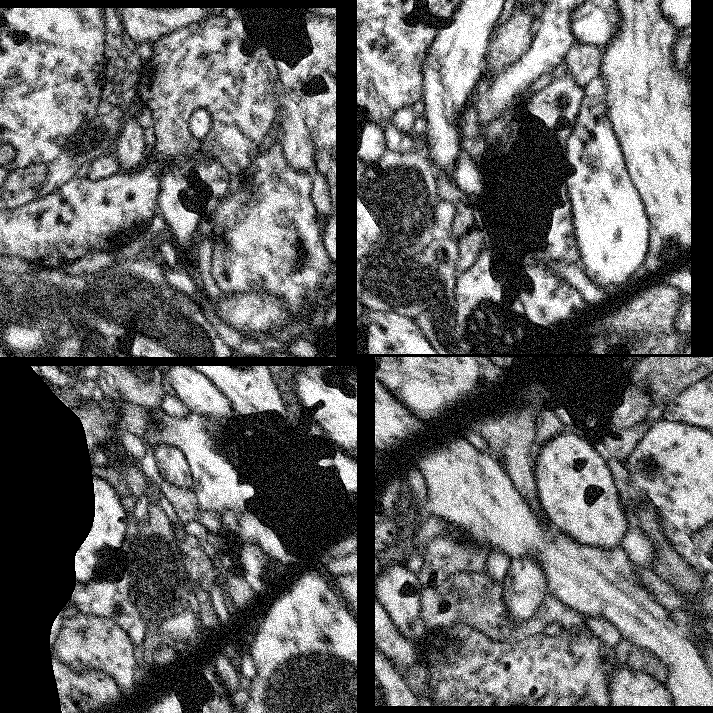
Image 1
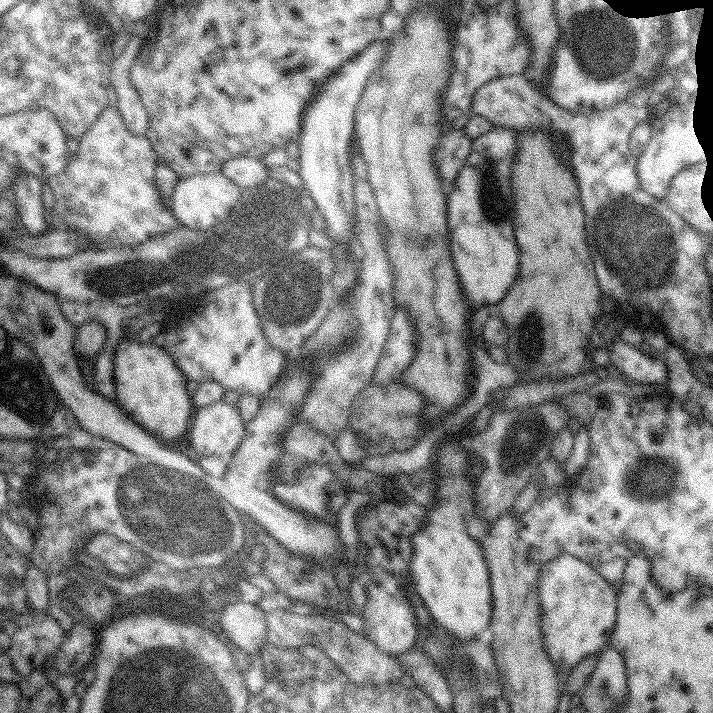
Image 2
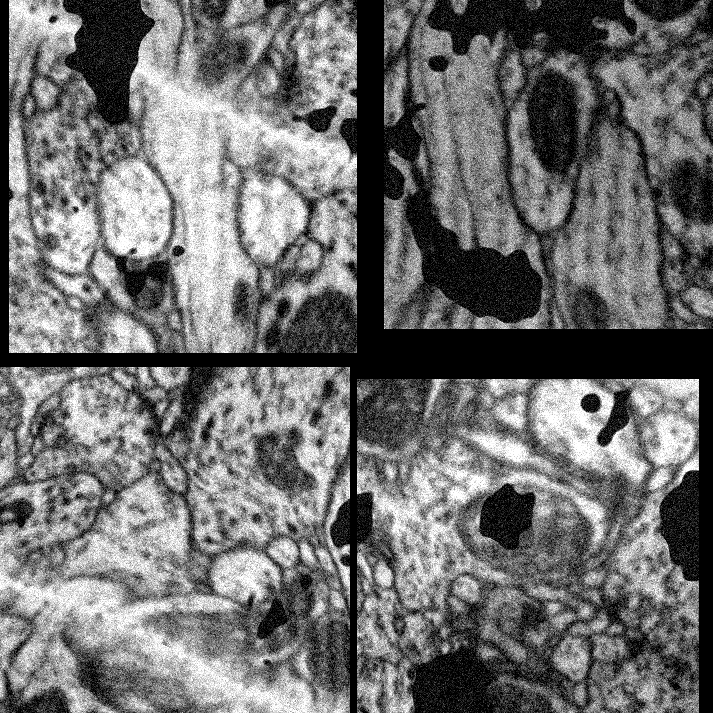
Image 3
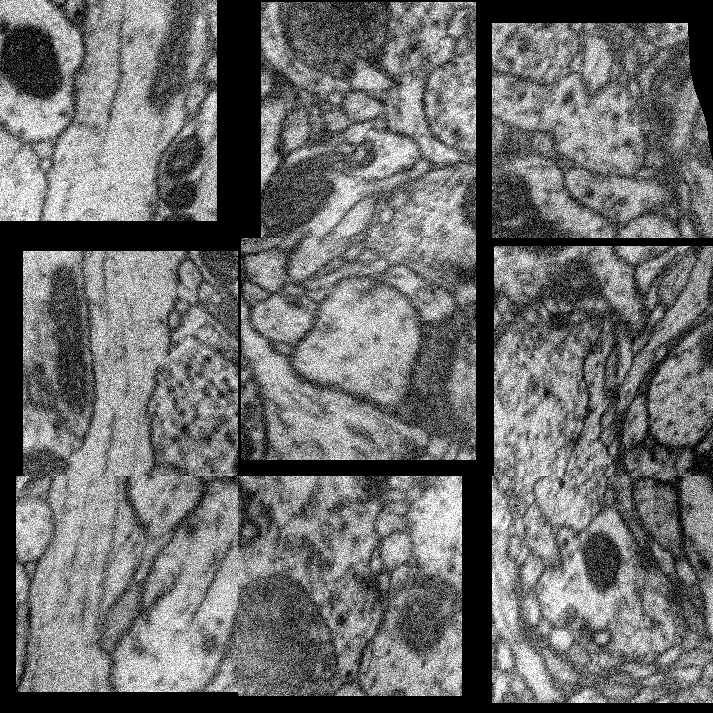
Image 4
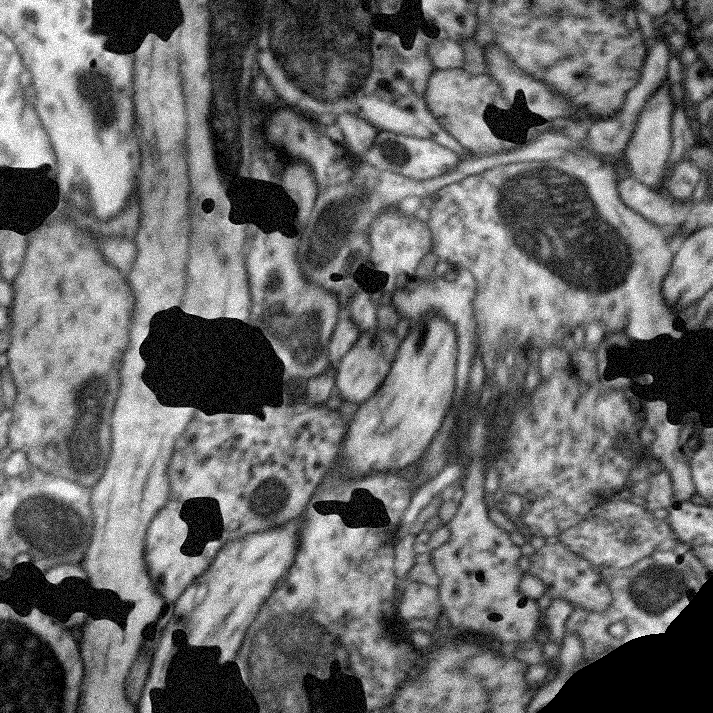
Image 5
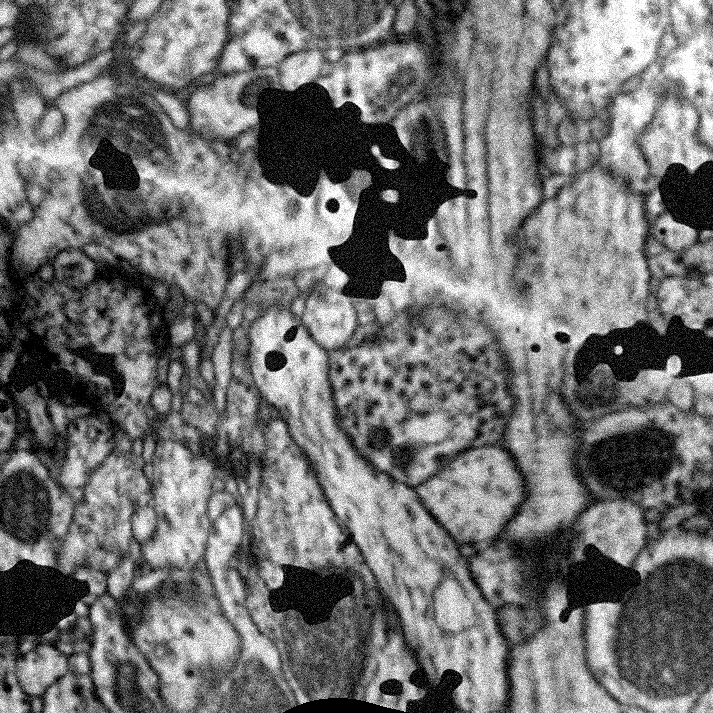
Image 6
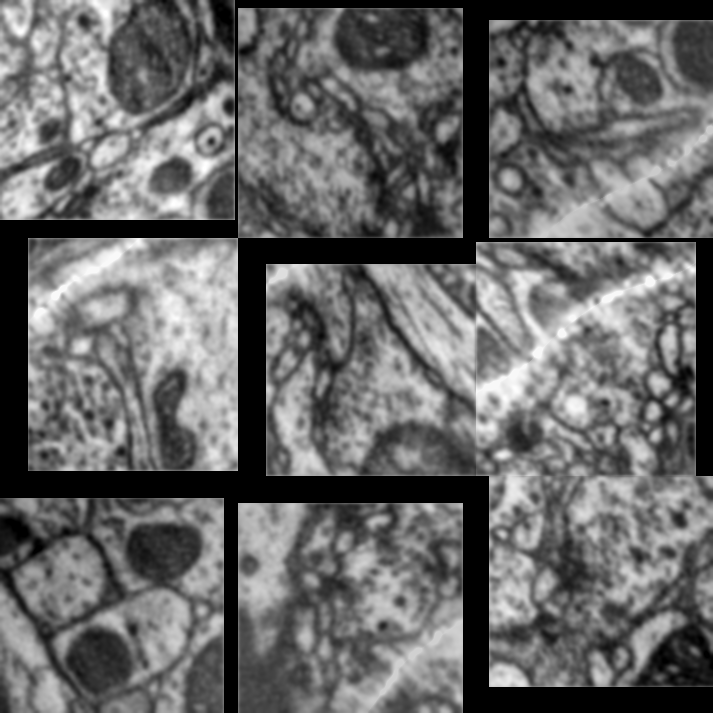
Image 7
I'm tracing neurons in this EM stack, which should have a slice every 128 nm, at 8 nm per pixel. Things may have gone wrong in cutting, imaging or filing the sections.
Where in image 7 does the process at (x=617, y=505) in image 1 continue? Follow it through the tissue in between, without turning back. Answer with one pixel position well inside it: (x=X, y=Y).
(x=67, y=580)

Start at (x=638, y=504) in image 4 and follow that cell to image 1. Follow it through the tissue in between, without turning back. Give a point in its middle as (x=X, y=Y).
(x=97, y=643)

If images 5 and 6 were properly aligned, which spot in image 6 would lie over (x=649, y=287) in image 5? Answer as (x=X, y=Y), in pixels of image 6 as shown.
(x=48, y=212)

